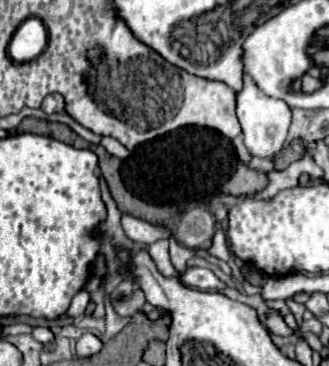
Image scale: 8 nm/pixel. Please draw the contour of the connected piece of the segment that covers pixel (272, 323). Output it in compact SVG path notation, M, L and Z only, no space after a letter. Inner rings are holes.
M272 308L266 312L266 322L264 322L264 326L266 326L272 334L278 334L278 336L292 336L292 334L294 334L294 330L288 328L288 324L284 322L282 314L280 314L278 310L272 310Z

